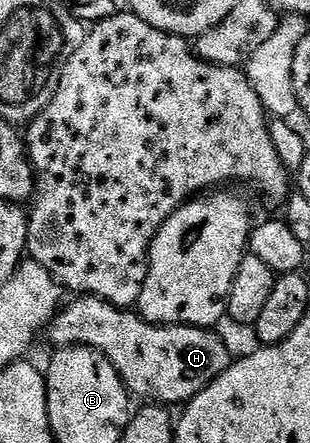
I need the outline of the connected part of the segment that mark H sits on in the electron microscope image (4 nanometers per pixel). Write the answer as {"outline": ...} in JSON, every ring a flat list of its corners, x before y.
{"outline":[[87,295,76,299,73,305,65,304,61,308,48,326,46,337,49,337,56,347,95,349,112,364,114,371,118,371,118,375,124,380,125,389,133,398,141,397,144,403,159,403,164,407,180,407,193,401,207,385,220,378,234,360,234,354,228,350,227,343,211,328,194,325,152,325,145,321,139,312,120,309,108,301,101,301,99,297]]}

